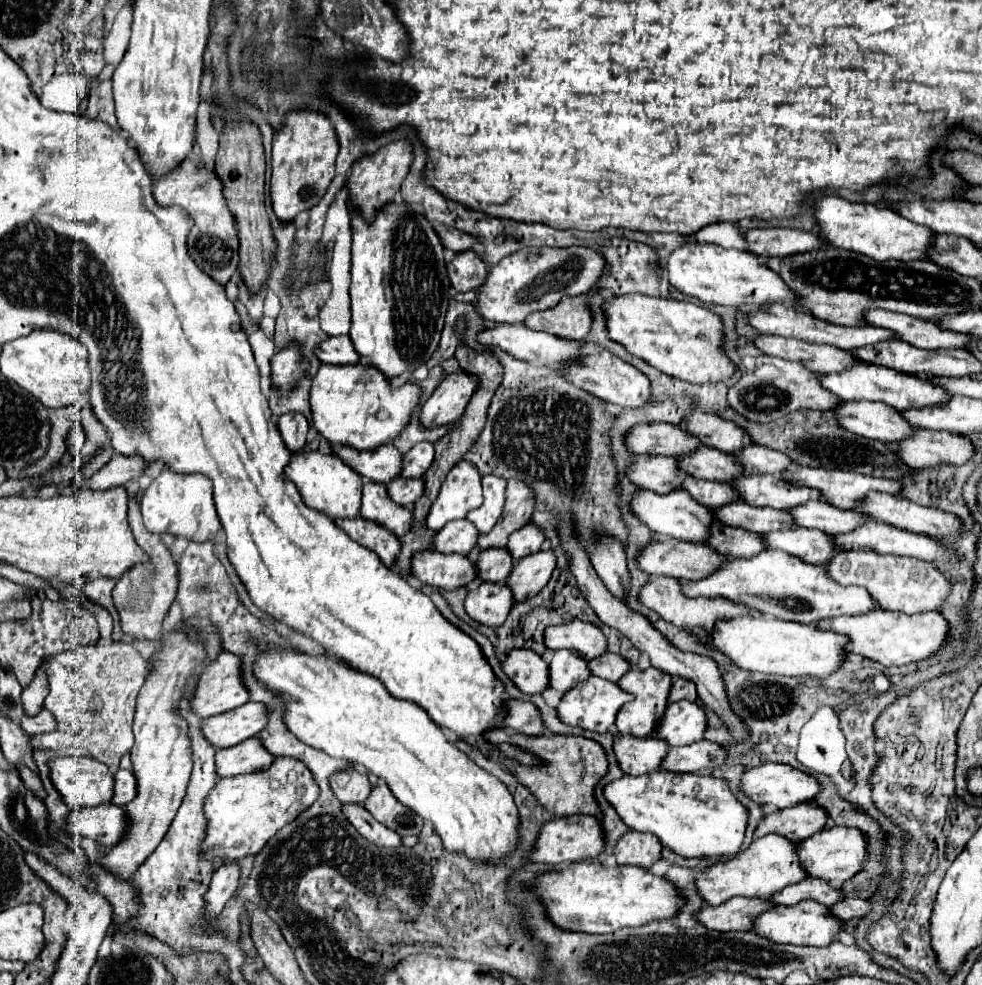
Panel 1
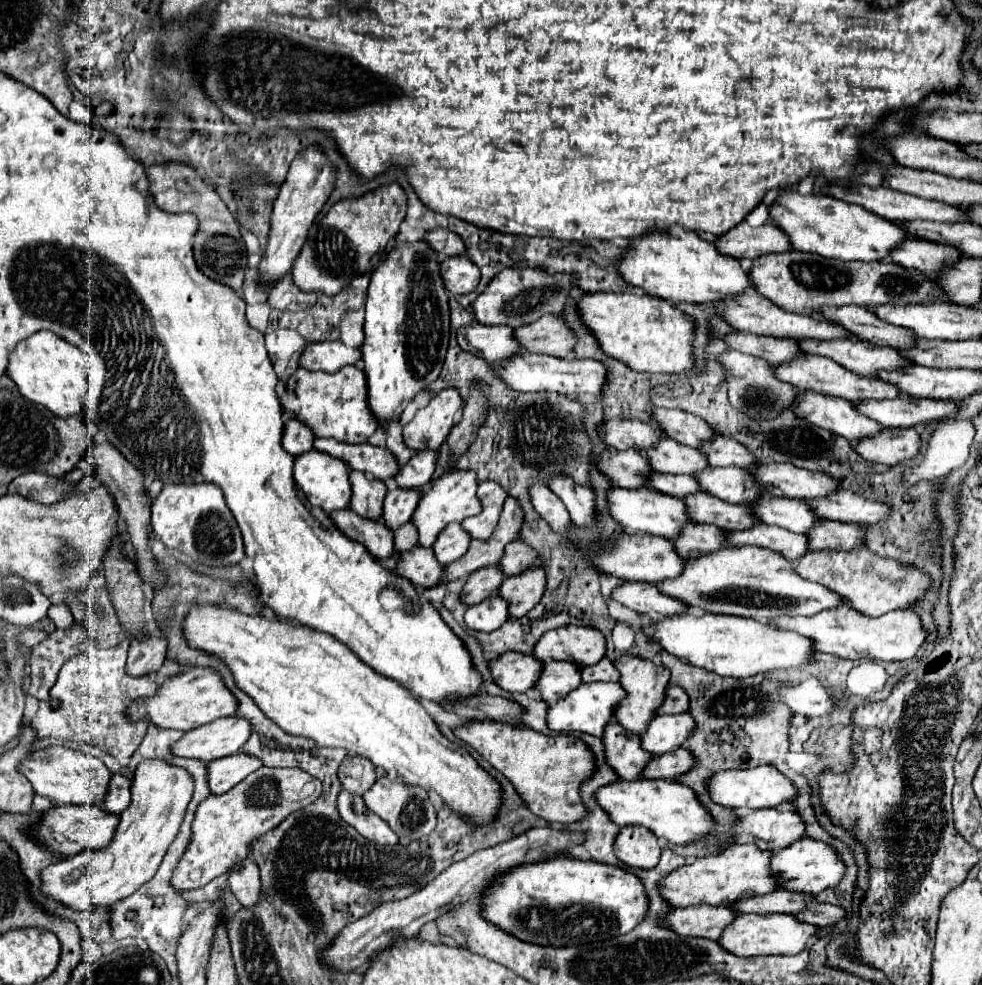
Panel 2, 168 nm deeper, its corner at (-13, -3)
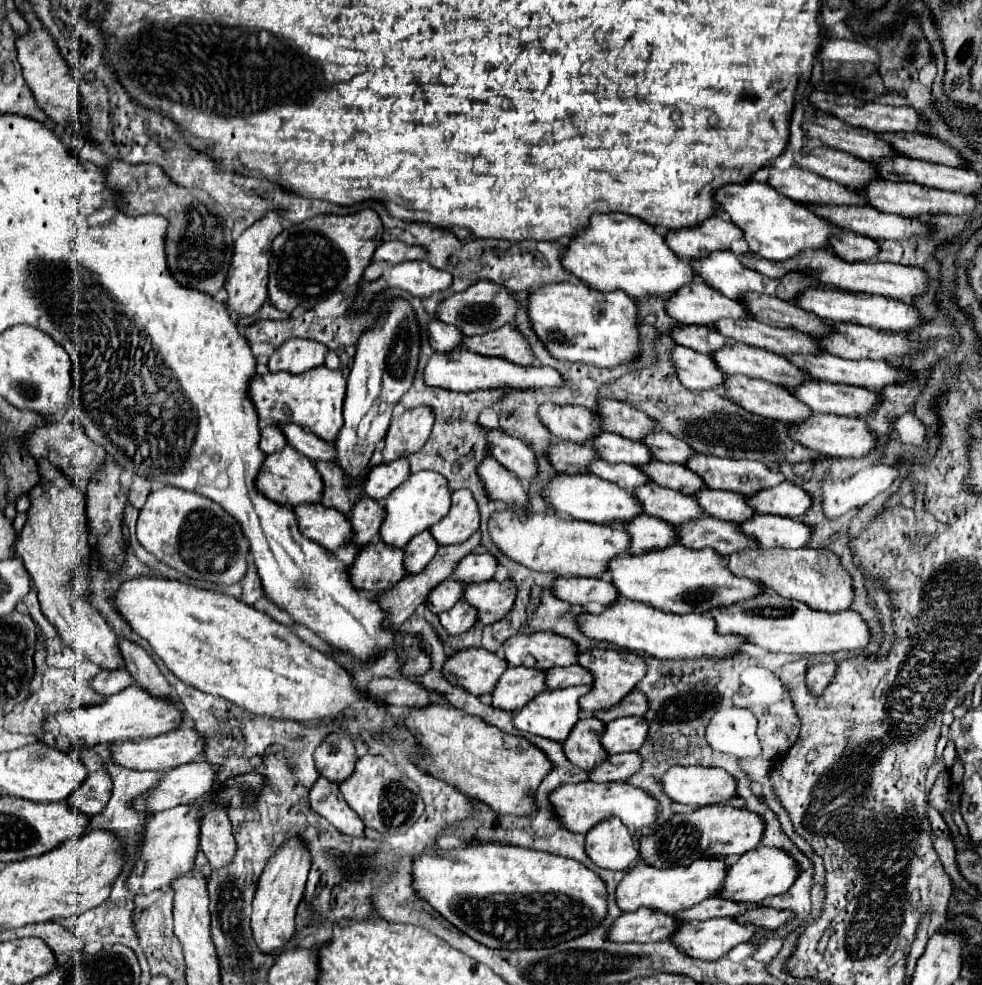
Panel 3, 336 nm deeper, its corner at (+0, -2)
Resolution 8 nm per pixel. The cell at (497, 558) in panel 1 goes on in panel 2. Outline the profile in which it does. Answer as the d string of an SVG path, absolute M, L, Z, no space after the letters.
M497 565L483 567L483 569L471 573L467 583L463 585L461 601L465 605L475 605L475 603L491 597L493 593L497 593L497 589L499 589L503 579L505 579L505 575Z

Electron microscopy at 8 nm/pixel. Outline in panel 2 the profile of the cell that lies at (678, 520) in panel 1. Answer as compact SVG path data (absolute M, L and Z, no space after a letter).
M611 487L607 491L607 505L609 505L609 515L625 529L633 533L649 533L649 535L659 535L667 539L675 539L683 525L689 523L689 515L685 509L685 503L677 497L659 493L655 489L621 489L621 487Z

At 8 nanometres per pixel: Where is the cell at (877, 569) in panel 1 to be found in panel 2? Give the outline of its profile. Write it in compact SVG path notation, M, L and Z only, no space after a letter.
M867 547L851 551L811 551L807 557L803 557L803 561L793 561L793 565L799 577L821 583L847 601L855 611L869 617L879 617L895 609L909 609L915 599L931 587L931 579L925 573L913 567L905 567L893 559L881 559Z

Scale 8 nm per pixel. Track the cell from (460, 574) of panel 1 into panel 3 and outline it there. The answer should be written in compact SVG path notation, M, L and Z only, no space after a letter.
M370 542L350 568L350 578L356 588L366 594L382 594L396 586L404 576L404 552L386 542Z

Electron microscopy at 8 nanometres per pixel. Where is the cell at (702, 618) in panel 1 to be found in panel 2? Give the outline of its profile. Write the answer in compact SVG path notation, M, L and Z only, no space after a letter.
M623 583L611 591L611 599L637 613L677 615L685 611L685 605L681 601L663 597L663 593L659 593L659 589L649 583Z

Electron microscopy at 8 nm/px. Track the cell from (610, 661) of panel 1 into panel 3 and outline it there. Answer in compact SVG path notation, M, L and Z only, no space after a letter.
M580 664L566 666L566 668L550 668L546 676L546 684L550 690L576 686L576 684L592 684L592 682L594 682L594 676Z

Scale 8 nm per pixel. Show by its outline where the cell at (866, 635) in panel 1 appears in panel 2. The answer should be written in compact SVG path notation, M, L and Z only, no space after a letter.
M849 605L825 609L815 617L777 617L769 621L777 629L793 629L811 639L813 649L819 653L837 655L841 659L881 659L881 661L905 661L915 655L925 641L925 629L919 617L911 609L899 609L881 617L865 617Z

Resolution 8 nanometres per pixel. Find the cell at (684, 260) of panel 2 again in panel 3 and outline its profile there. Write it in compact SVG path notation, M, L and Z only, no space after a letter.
M620 212L594 216L590 228L574 236L570 242L564 254L564 268L586 282L590 288L600 292L622 290L632 298L668 298L680 288L692 284L696 278L690 262L676 256L666 244L666 238L658 234L654 226L636 216L622 216Z

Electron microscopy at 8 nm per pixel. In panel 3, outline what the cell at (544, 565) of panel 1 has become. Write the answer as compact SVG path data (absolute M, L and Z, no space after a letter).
M488 580L478 584L468 584L464 598L478 610L478 620L482 624L494 624L502 620L516 600L516 584L514 580Z

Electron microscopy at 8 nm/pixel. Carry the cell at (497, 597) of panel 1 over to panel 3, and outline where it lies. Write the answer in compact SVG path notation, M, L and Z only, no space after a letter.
M460 600L454 608L440 614L440 622L448 634L464 634L478 622L478 610L474 610L466 600Z

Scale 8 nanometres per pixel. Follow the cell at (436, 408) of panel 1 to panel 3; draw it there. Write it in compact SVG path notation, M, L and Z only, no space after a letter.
M418 406L406 410L400 418L392 420L388 428L386 446L382 450L384 460L392 462L396 458L418 452L418 448L426 444L432 426L434 426L434 410L430 406Z

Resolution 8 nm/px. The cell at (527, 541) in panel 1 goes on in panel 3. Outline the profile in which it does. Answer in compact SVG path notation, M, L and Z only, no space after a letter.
M476 552L458 562L458 568L454 570L454 578L462 580L464 584L486 582L496 574L496 570L498 570L496 556L492 556L490 552Z

